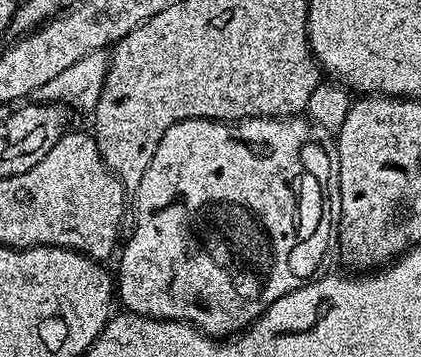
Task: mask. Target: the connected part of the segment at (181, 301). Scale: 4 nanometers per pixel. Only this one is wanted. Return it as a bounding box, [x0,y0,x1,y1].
[117,116,333,339]

